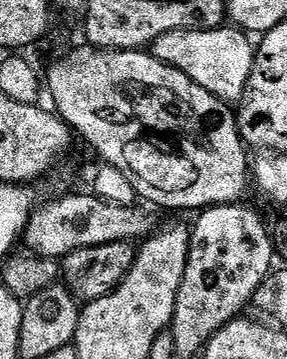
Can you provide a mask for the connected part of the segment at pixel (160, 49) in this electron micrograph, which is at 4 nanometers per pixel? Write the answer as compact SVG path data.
M236 27L181 29L162 33L154 44L156 59L185 73L221 101L238 102L245 94L257 63L257 49L245 31Z

